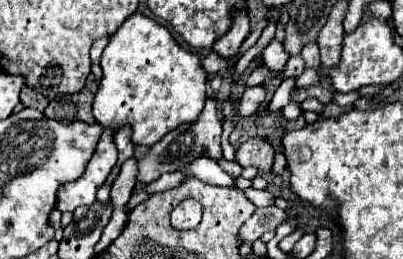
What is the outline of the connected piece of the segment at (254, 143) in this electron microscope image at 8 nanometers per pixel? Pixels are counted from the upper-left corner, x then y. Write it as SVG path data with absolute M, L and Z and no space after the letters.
M252 139L240 145L240 149L236 151L236 163L242 167L256 167L262 173L270 173L272 171L272 161L274 161L274 149L270 143L266 143L264 139Z

